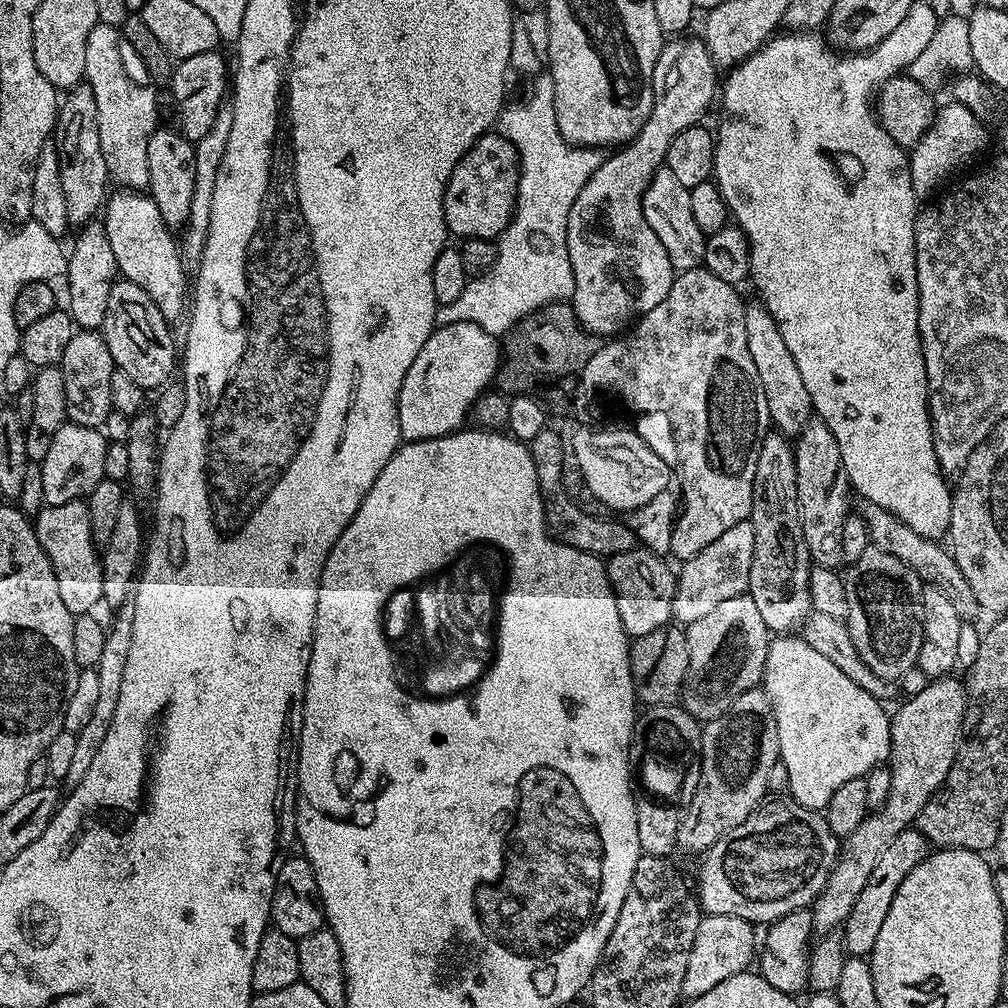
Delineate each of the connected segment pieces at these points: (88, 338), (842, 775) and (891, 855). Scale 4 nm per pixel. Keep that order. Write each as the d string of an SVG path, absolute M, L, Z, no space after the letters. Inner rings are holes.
M96 330L73 331L66 354L58 365L66 385L66 414L68 420L78 426L103 429L106 418L114 411L110 398L110 378L118 370L114 358L110 358L110 346Z
M780 634L769 643L762 688L772 703L772 716L778 726L779 763L784 764L788 771L787 795L803 808L827 809L838 786L867 777L873 768L889 759L892 746L889 713L884 713L883 706L871 696L868 688L850 682L850 678L846 678L846 674L842 674L830 658L818 654L818 650L814 650L804 639L796 637L795 640L792 634Z
M912 826L899 832L889 844L884 845L884 850L874 866L868 885L854 902L850 914L842 925L844 950L848 956L871 957L874 942L878 942L878 934L882 930L882 922L886 922L886 914L890 911L890 902L894 902L894 894L898 894L898 886L902 886L906 874L910 874L910 870L914 870L914 866L921 864L929 855L928 839Z

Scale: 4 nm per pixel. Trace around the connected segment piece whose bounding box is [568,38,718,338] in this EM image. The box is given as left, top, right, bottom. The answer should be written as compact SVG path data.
M688 38L669 39L660 51L652 75L652 113L650 118L646 118L642 130L631 142L615 151L618 153L609 160L608 157L601 159L598 170L590 174L586 186L582 186L582 194L578 194L578 198L574 198L574 206L570 206L572 219L568 222L568 235L574 238L576 270L576 285L570 303L580 325L597 338L608 338L619 333L645 312L654 310L654 306L658 306L658 302L670 294L674 269L670 258L666 258L666 246L658 242L658 236L646 222L642 198L656 171L667 161L670 142L674 142L682 130L697 127L703 121L700 119L707 114L712 99L718 96L718 69L703 39L684 39Z

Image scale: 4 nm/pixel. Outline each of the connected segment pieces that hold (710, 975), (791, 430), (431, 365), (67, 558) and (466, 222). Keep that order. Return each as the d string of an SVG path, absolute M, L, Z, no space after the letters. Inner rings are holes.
M705 915L698 926L698 934L694 934L694 946L690 950L690 962L686 962L686 978L682 978L681 997L693 1000L706 990L714 990L718 982L726 982L739 972L749 971L751 962L758 952L758 932L751 920L743 920L737 916Z
M759 302L749 303L744 309L746 318L746 346L750 346L750 358L754 358L754 370L758 370L758 382L766 394L768 419L775 431L789 438L800 435L808 421L813 419L814 409L810 394L806 394L806 385L802 383L802 374L794 366L794 357L782 339L778 326L771 314Z
M456 322L433 328L422 350L418 350L418 358L414 358L410 370L406 370L406 378L402 378L402 390L398 394L401 437L408 442L433 440L461 431L473 402L489 391L495 381L501 359L501 341L482 330L482 326Z
M71 500L61 504L50 504L40 509L34 517L36 525L36 537L42 542L42 550L50 558L50 566L54 566L54 578L58 578L58 595L66 610L70 610L73 617L82 616L93 611L92 607L103 601L102 594L102 566L100 565L100 552L92 537L90 528L90 514L88 505L84 500Z
M489 134L478 138L474 146L454 166L444 195L444 217L449 233L470 240L495 241L512 220L520 181L520 153L505 136Z

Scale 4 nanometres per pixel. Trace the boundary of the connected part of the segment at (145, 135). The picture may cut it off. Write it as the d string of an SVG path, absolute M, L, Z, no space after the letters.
M97 22L94 30L90 30L90 39L86 42L86 70L84 80L94 90L94 102L98 105L98 142L102 154L106 158L106 170L113 181L116 180L121 189L144 190L147 189L150 178L150 166L146 163L146 146L150 146L150 138L158 127L156 121L156 96L147 83L139 84L128 73L124 65L124 56L120 53L122 48L122 32L117 25Z

